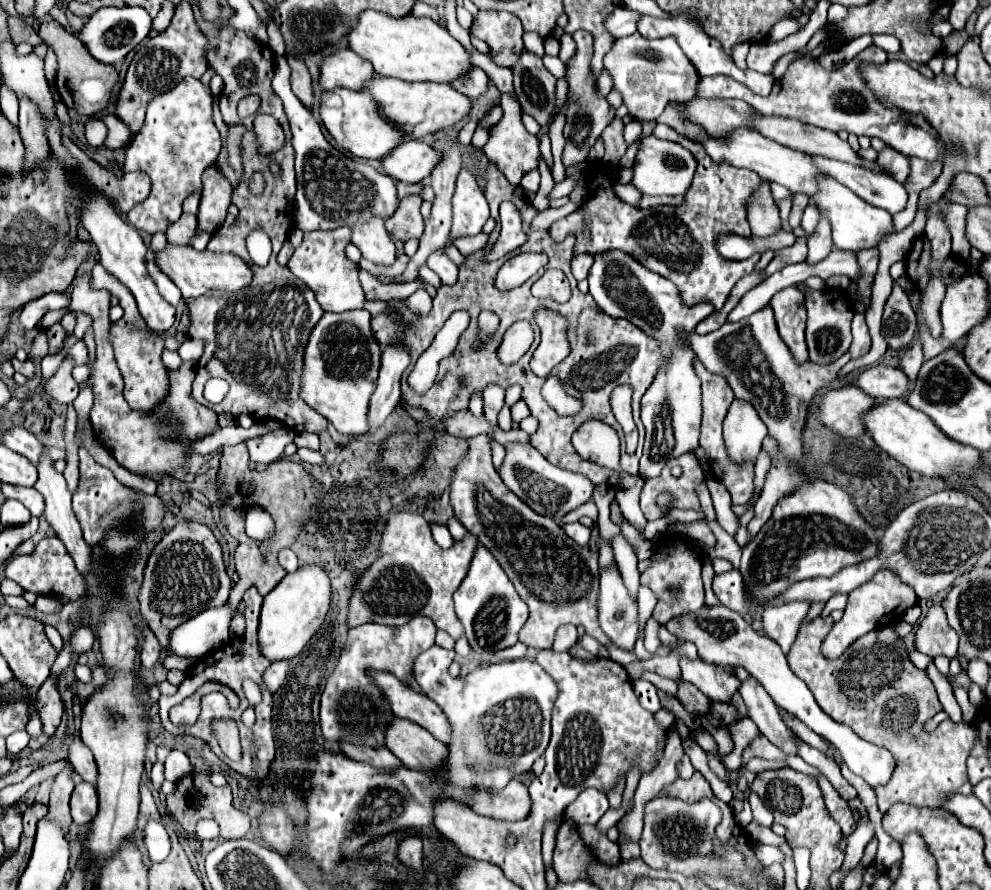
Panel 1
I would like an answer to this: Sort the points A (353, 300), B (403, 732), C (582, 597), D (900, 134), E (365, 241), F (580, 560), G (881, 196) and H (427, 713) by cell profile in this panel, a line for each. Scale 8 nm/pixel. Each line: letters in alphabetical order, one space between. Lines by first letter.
A
B
C F
D
E
G
H

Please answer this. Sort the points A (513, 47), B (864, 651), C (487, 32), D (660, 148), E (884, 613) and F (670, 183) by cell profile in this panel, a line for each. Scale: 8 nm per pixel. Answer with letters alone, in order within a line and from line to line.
A C
B
D F
E

